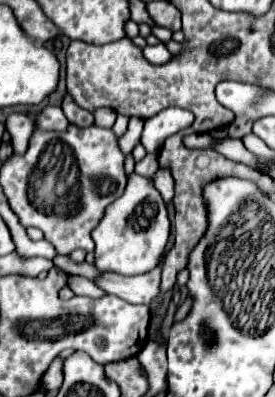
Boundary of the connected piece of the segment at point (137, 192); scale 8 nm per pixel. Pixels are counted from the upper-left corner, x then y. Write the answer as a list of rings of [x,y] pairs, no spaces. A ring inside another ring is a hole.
[[[132,174],[128,176],[128,186],[124,194],[108,206],[102,222],[92,232],[92,238],[96,242],[96,268],[102,272],[114,272],[122,276],[136,276],[150,272],[158,266],[158,260],[168,244],[170,238],[170,220],[164,206],[164,200],[160,192],[154,188],[152,180],[144,180],[144,176]],[[138,204],[148,204],[154,210],[154,216],[150,220],[148,228],[140,228],[132,222],[132,216],[136,212]]]

